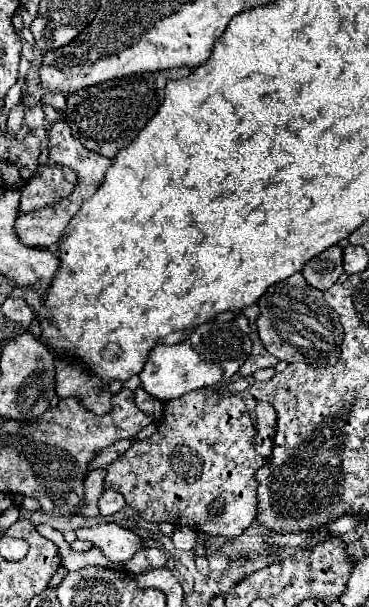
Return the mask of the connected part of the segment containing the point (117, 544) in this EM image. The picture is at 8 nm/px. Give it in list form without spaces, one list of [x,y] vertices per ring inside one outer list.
[[[103,522],[103,524],[95,526],[95,528],[79,528],[77,538],[91,540],[115,564],[129,562],[143,546],[141,536],[137,536],[131,530],[121,528],[115,522]]]

